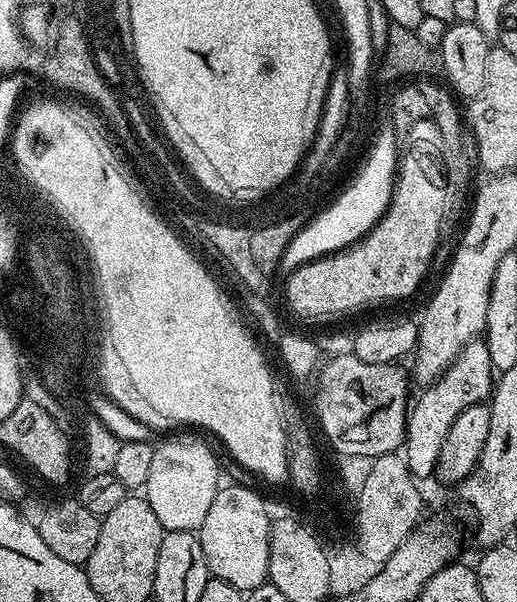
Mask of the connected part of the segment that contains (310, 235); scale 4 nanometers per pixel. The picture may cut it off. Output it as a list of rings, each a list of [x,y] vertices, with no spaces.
[[[390,134],[383,137],[384,139],[380,139],[380,147],[376,147],[376,155],[372,155],[372,163],[368,163],[368,171],[360,175],[360,183],[356,183],[352,191],[347,191],[344,198],[340,199],[328,214],[324,214],[319,222],[312,224],[312,227],[306,224],[290,241],[280,262],[281,272],[291,273],[312,259],[321,259],[324,255],[332,254],[333,251],[351,247],[362,236],[368,234],[374,224],[384,216],[388,200],[392,198],[394,176],[398,171],[398,135]]]

